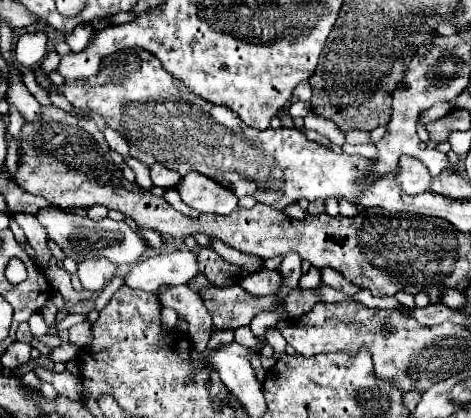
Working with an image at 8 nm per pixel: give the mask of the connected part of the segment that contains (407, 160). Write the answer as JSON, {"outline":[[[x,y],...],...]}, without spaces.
{"outline":[[[410,155],[400,157],[398,169],[396,169],[396,181],[402,187],[402,191],[408,195],[420,195],[424,191],[430,191],[428,167]]]}

